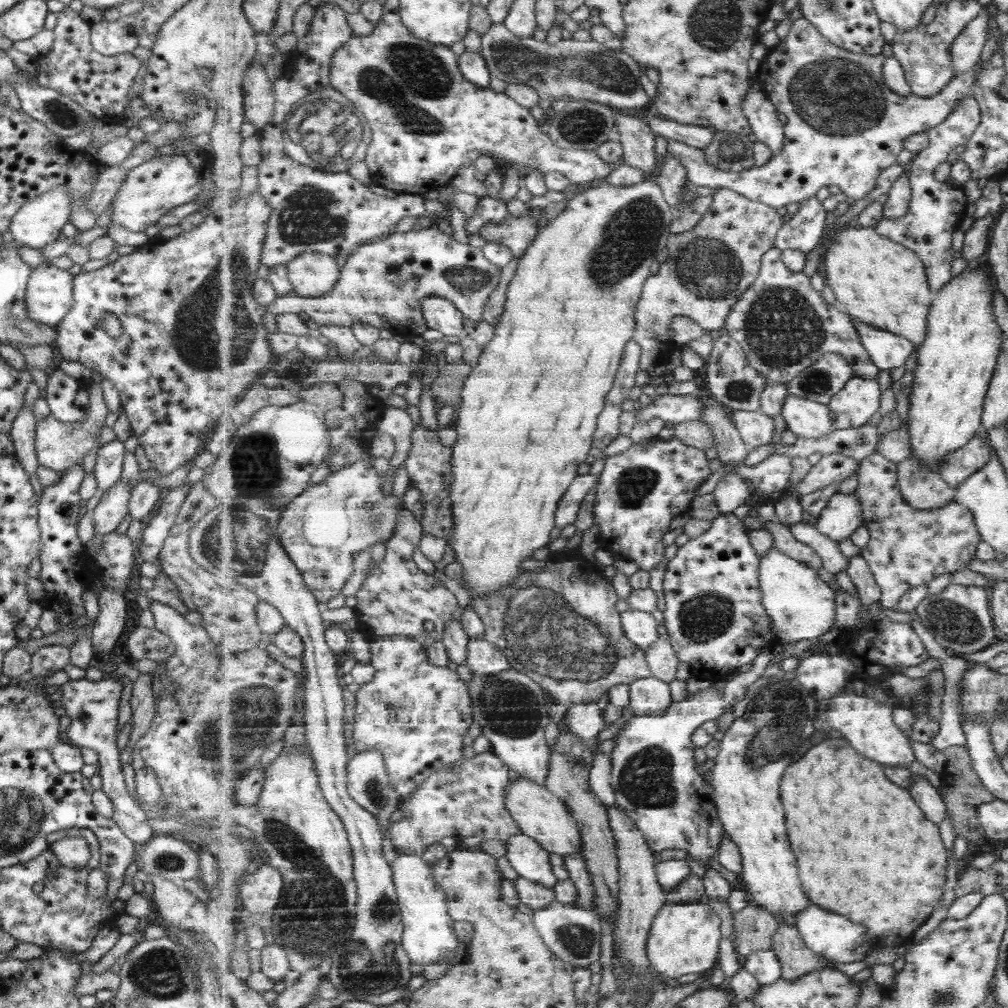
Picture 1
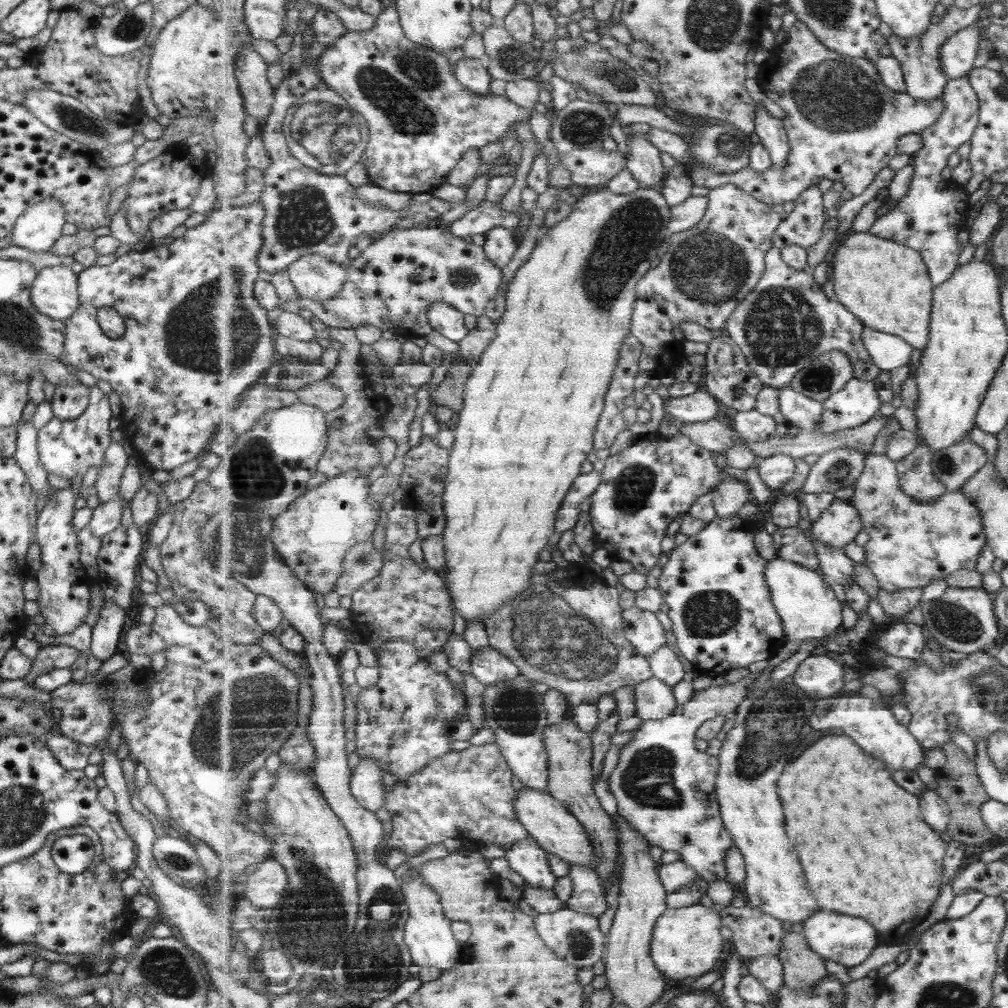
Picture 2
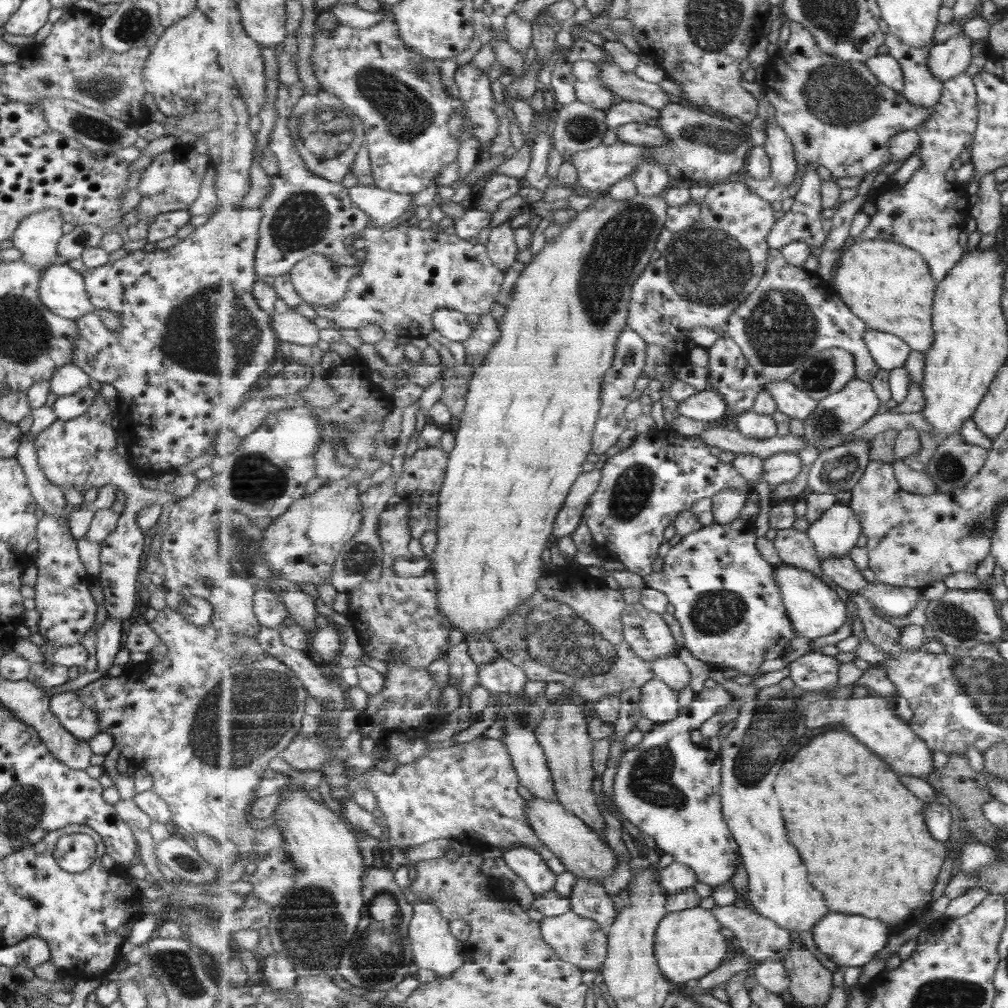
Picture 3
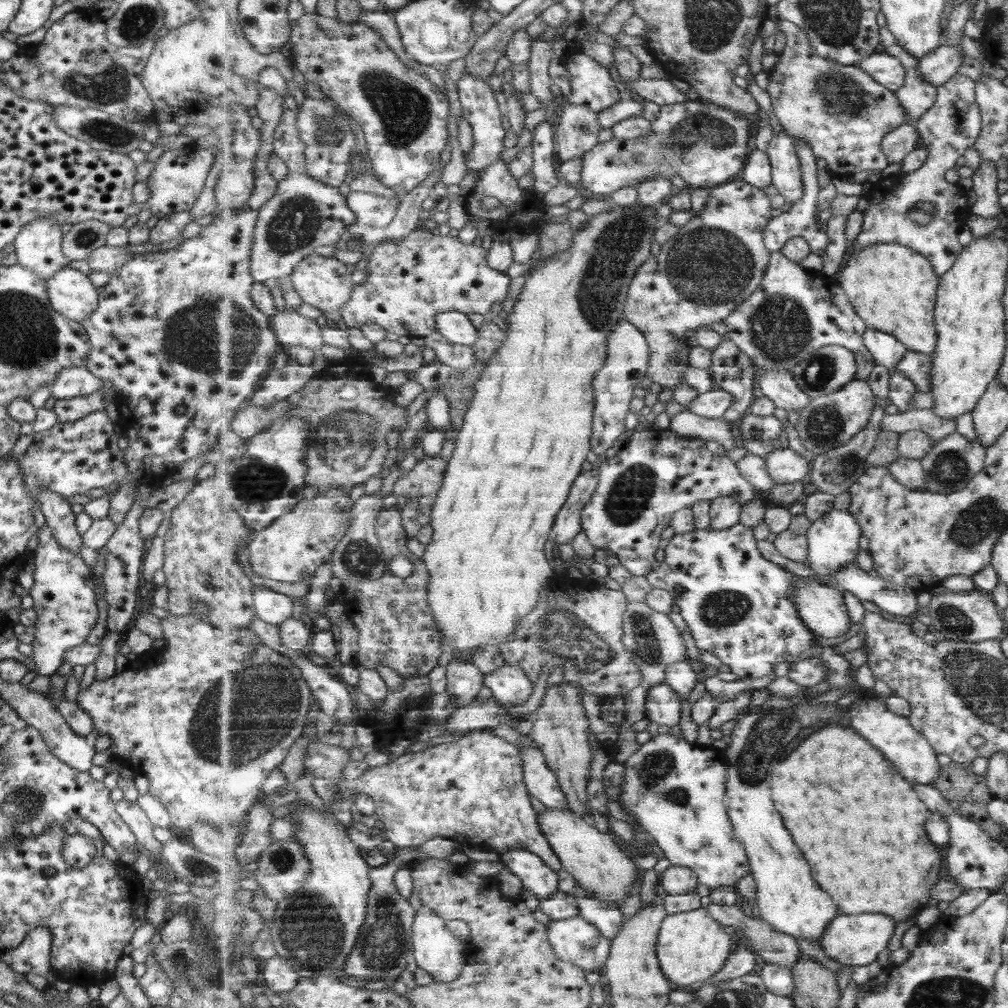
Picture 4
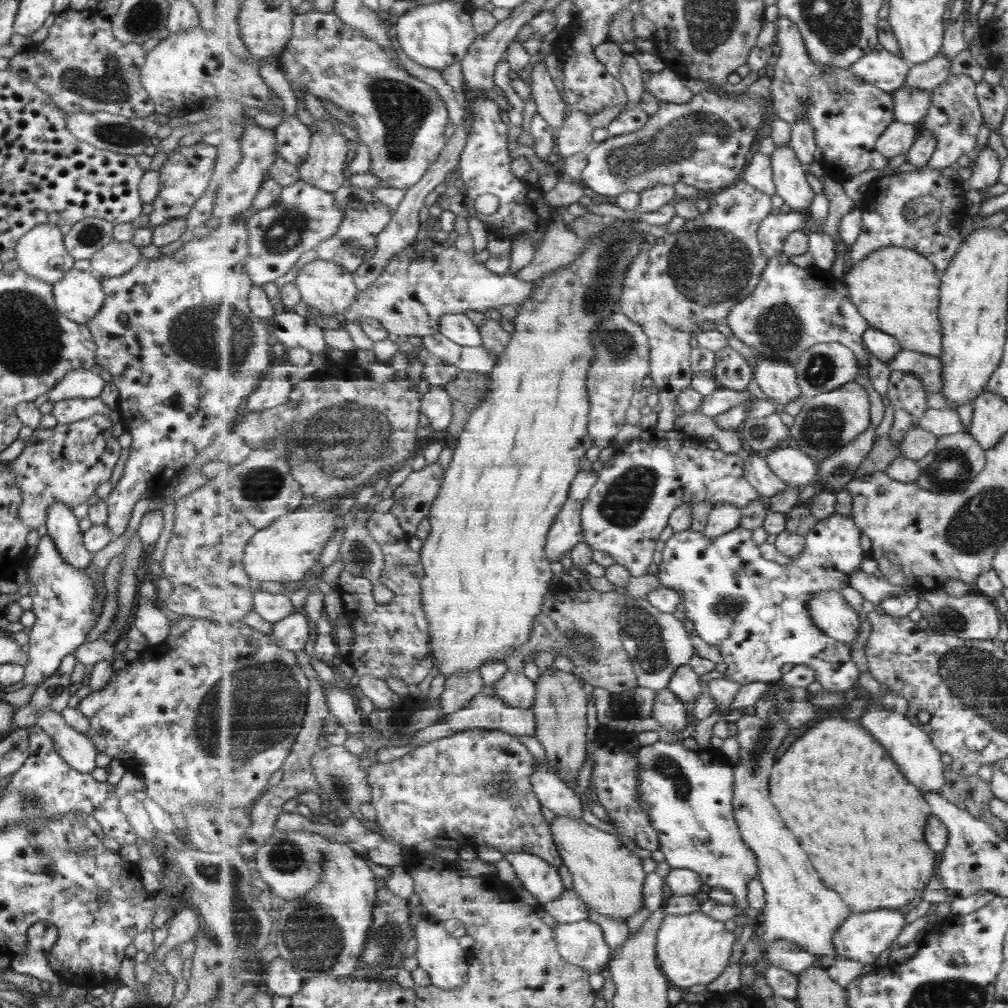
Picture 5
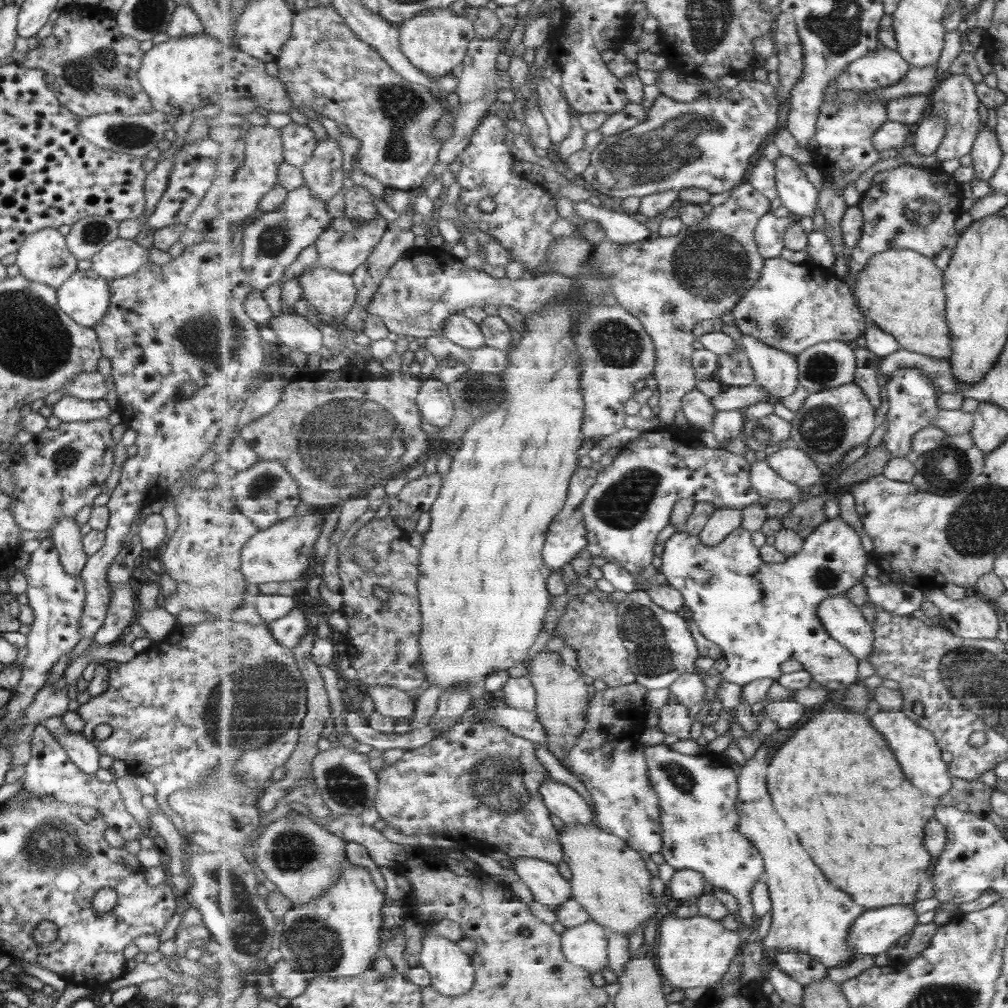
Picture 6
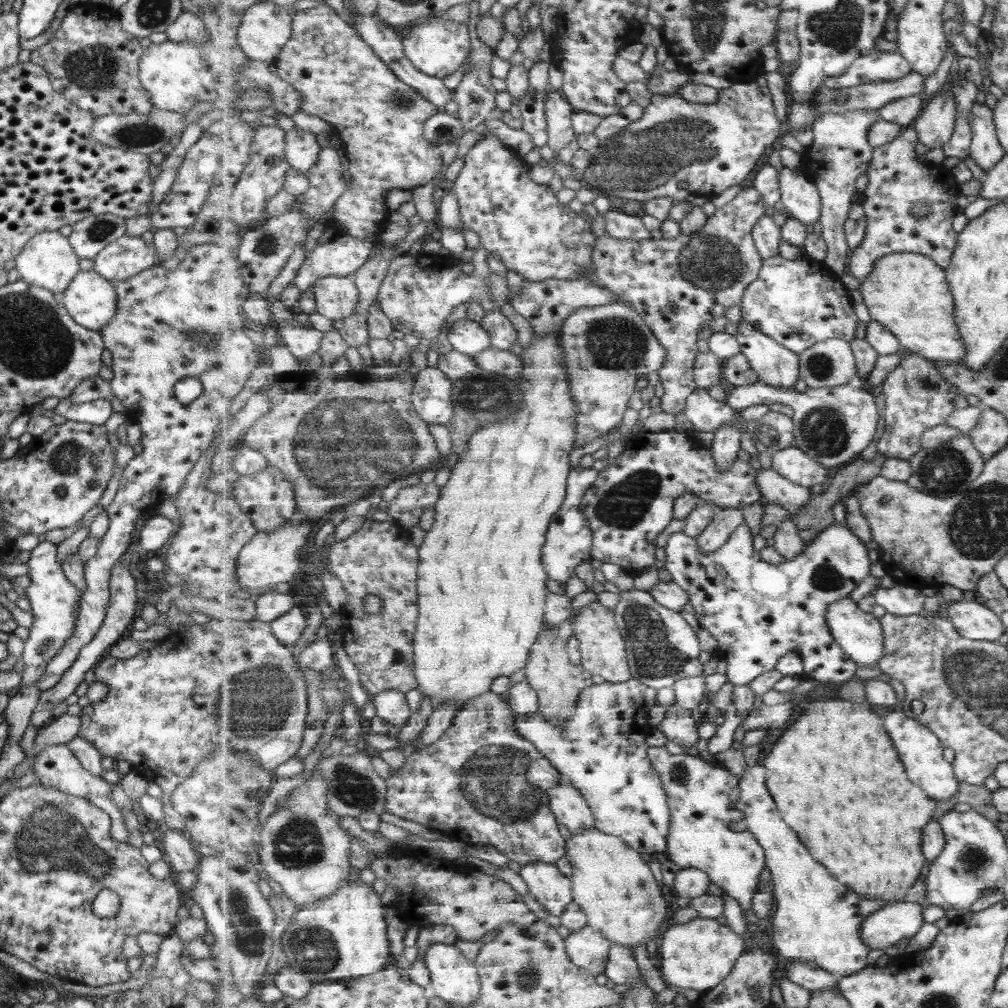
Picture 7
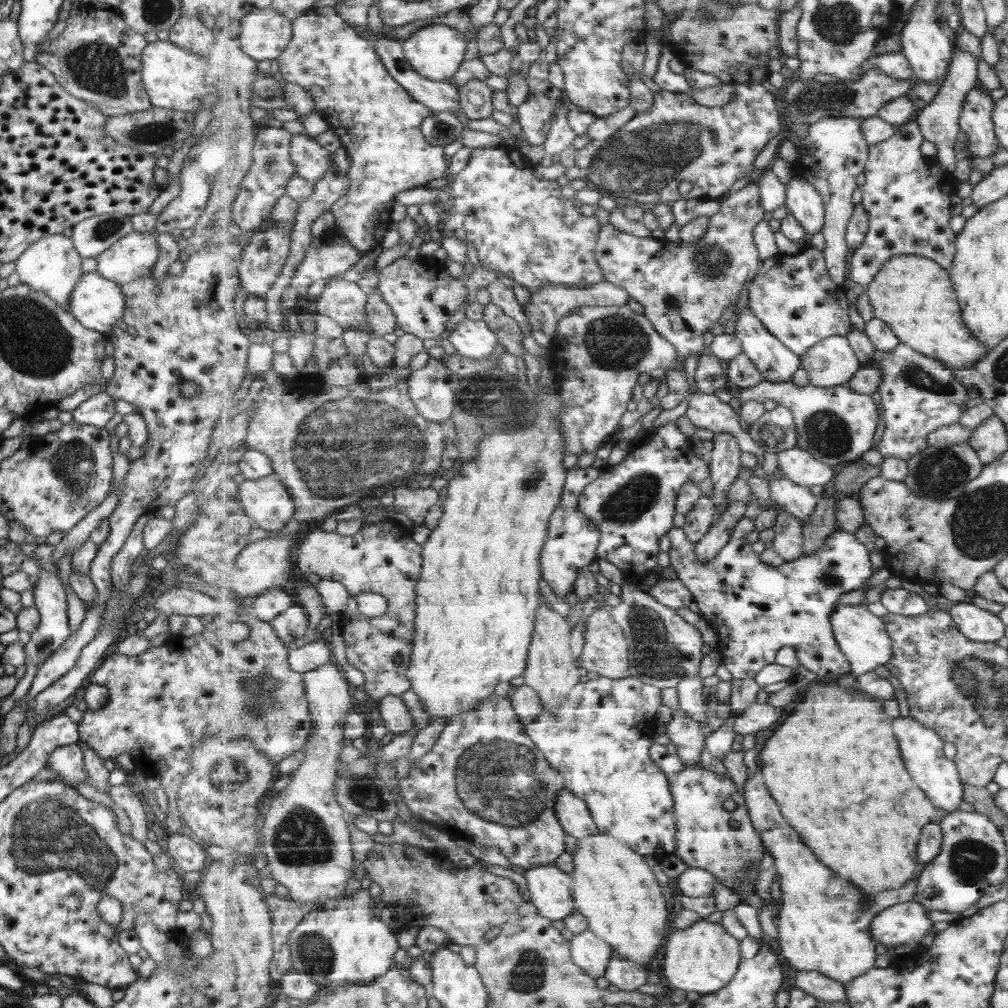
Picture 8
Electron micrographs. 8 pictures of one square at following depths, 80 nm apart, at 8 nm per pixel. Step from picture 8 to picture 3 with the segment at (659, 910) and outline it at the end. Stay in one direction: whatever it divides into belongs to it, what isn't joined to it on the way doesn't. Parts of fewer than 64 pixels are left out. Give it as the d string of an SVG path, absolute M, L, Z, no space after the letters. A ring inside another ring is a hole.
M541 797L528 801L528 820L538 837L563 861L566 870L577 878L588 878L599 881L602 885L605 878L617 866L615 852L607 845L599 833L581 820L575 813L567 810L559 801L551 802Z

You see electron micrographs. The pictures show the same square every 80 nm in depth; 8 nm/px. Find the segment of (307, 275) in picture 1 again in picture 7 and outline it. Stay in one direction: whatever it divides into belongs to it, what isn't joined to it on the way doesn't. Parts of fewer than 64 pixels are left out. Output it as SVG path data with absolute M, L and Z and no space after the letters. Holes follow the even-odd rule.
M326 276L314 282L316 311L333 320L354 315L360 301L360 290L352 276Z

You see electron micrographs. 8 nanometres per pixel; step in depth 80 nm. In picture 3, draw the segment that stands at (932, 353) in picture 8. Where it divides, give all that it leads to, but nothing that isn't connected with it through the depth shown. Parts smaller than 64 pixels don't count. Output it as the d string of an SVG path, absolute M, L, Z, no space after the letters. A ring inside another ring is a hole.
M858 237L853 244L842 250L837 263L839 266L835 267L833 286L854 313L866 321L869 328L902 337L907 344L910 344L912 350L927 352L933 347L934 298L938 283L934 279L930 265L919 252L895 241Z

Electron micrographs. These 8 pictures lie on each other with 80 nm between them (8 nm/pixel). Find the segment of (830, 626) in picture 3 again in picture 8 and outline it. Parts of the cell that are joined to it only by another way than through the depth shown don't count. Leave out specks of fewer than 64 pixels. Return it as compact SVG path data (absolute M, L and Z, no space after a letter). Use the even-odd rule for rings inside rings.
M845 604L835 608L831 615L834 633L847 660L850 660L852 674L861 676L866 672L885 666L893 658L893 639L889 636L886 621L875 616L862 605Z

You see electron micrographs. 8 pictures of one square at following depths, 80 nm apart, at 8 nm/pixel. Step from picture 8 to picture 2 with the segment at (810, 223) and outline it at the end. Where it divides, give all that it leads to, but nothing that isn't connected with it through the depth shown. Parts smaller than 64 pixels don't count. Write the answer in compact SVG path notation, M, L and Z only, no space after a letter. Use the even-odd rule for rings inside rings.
M758 106L755 123L755 133L760 138L759 142L770 152L773 166L784 169L788 165L791 147L783 119L771 116L765 106Z

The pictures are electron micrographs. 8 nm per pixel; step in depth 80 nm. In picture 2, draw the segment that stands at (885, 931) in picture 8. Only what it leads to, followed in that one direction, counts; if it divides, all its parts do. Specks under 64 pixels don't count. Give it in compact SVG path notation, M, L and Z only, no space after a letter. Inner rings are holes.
M823 910L812 914L802 924L802 935L806 937L810 948L822 956L824 960L835 961L845 968L863 964L873 950L879 946L879 933L874 924L863 918L845 916L835 911Z

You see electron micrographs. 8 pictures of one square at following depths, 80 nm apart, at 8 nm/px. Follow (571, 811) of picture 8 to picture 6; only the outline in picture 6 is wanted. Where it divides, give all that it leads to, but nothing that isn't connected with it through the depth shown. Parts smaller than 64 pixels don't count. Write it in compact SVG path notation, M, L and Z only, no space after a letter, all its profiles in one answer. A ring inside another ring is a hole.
M549 777L543 781L540 792L547 808L550 808L552 814L565 824L593 823L593 816L596 816L595 810L591 810L585 798L571 786L556 782Z

